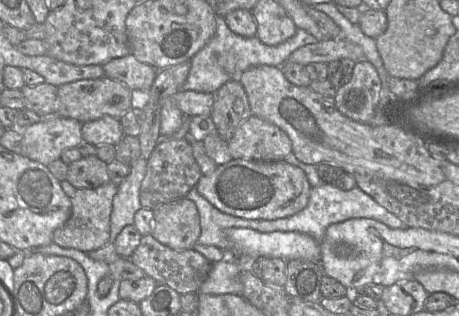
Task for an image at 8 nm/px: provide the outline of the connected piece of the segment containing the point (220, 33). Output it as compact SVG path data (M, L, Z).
M216 17L216 31L207 44L190 60L190 70L182 90L192 90L214 94L228 81L240 82L242 74L249 68L261 65L282 67L292 52L299 47L315 43L315 36L304 29L297 28L294 36L285 42L270 46L257 36L242 37L232 32L224 17Z

